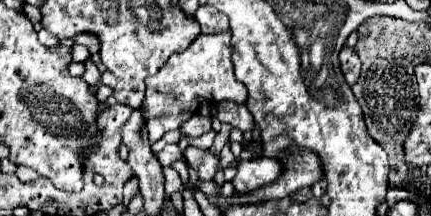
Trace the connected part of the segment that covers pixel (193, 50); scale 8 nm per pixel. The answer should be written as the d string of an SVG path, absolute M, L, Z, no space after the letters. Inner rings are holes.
M229 31L217 33L217 35L199 35L183 53L171 55L165 67L149 79L147 93L143 101L143 109L147 109L147 129L149 129L149 141L159 141L167 131L177 129L183 121L187 121L191 115L195 115L199 99L205 99L209 103L219 101L235 101L245 103L247 101L247 89L243 83L239 83L233 75L233 63L231 63L231 35Z

